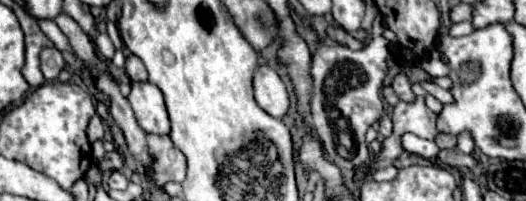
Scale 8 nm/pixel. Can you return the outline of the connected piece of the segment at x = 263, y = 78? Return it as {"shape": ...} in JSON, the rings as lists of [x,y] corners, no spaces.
{"shape":[[[260,65],[254,73],[254,97],[256,103],[272,117],[284,117],[290,107],[286,85],[268,65]]]}

